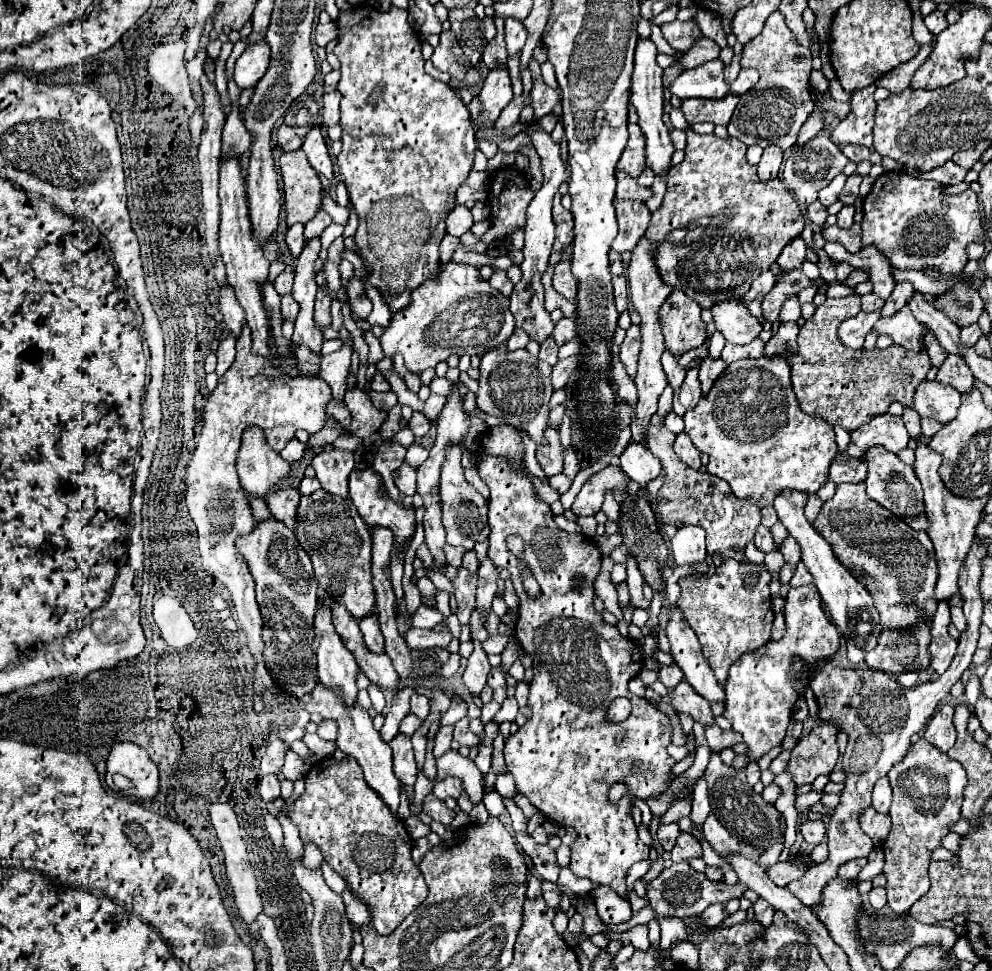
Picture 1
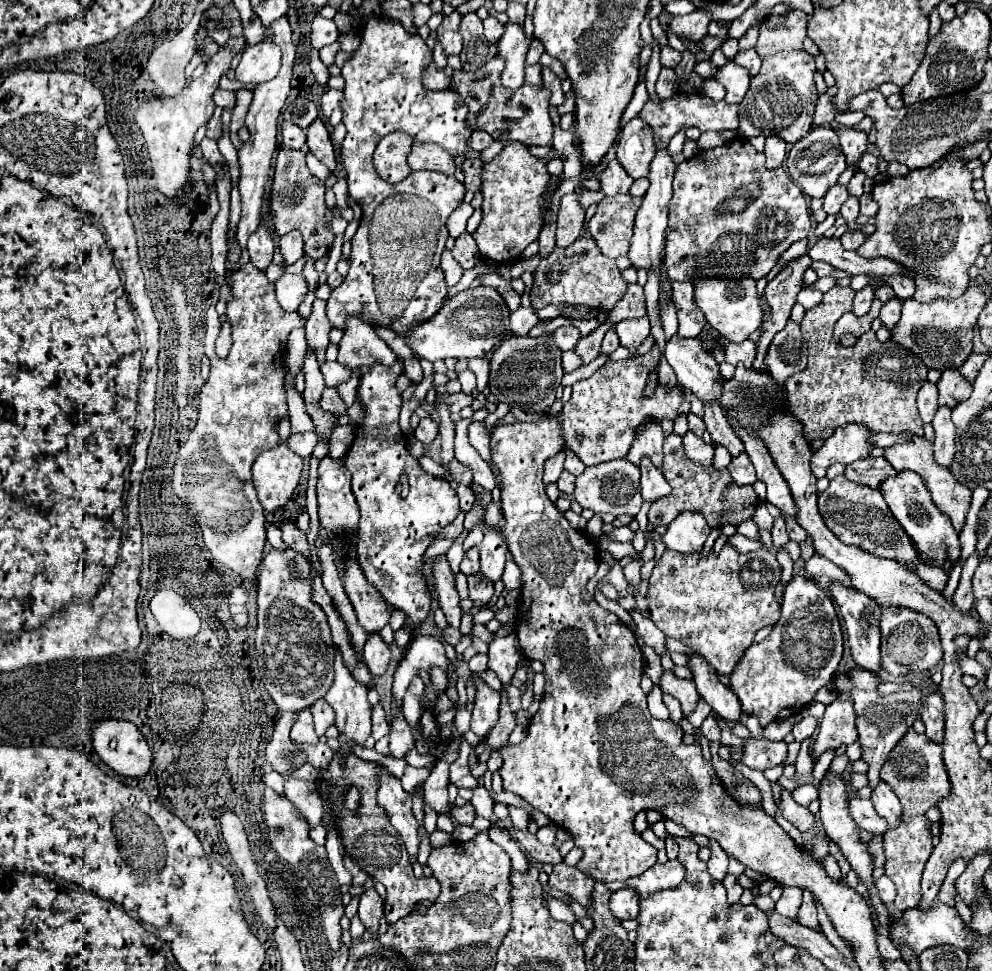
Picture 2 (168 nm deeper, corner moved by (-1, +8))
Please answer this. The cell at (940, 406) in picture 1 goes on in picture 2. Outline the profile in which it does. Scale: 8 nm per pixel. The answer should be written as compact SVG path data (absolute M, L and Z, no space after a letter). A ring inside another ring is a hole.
M940 406L932 420L932 426L936 430L934 456L936 456L936 462L942 466L950 466L952 456L956 452L954 450L954 424L950 420L950 414L952 414L952 408Z

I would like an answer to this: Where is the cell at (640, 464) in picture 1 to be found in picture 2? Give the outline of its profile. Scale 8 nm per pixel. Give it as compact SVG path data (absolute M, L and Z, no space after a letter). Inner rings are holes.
M644 460L644 464L640 464L640 488L642 488L642 498L644 500L658 500L662 496L668 496L670 484L664 480L664 474L660 472L660 468L656 468L652 464L652 460Z

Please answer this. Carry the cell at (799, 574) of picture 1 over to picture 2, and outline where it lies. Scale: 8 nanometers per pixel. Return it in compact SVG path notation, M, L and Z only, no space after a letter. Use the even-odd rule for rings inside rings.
M814 554L814 556L806 562L804 572L806 572L806 576L808 576L810 580L814 580L816 584L820 584L822 588L828 588L828 584L830 584L832 580L838 580L838 582L842 582L844 586L852 586L852 584L850 584L850 578L848 578L848 574L846 574L844 570L840 570L836 564L832 564L830 560L824 560L824 558L818 556L818 554Z

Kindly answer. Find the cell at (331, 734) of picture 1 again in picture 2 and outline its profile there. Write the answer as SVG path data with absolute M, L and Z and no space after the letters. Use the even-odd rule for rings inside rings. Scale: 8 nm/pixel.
M324 698L312 704L312 716L314 716L314 728L318 736L324 736L324 732L334 724L334 718L336 718L336 714L332 712L332 706Z

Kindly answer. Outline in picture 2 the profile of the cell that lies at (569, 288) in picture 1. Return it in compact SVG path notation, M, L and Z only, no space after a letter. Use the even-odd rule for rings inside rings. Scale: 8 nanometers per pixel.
M578 238L568 248L556 247L542 259L538 270L534 272L532 304L538 310L544 308L546 304L558 304L558 302L584 304L584 306L610 310L616 304L616 300L622 298L624 292L626 292L626 282L620 276L616 260L604 256L600 248L596 248L596 242L592 238Z

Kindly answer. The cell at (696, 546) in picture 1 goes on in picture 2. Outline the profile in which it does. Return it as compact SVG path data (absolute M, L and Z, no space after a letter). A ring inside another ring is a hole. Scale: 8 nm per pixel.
M682 512L680 516L676 516L676 520L672 520L662 540L674 552L692 554L702 550L708 534L710 526L706 524L704 516L700 516L698 512Z

